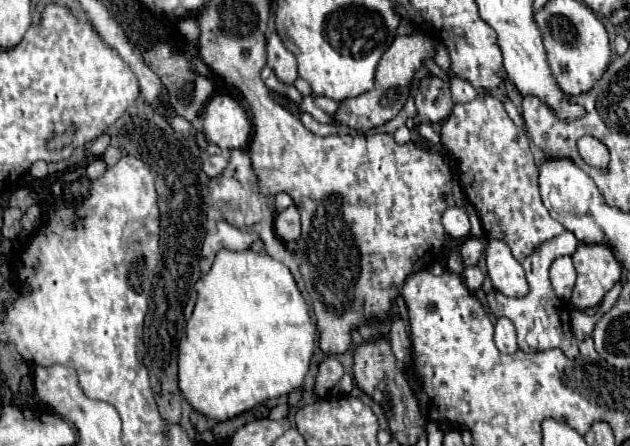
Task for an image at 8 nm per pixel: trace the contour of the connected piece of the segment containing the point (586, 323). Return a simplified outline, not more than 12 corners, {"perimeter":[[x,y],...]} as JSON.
{"perimeter":[[574,310],[570,314],[574,338],[584,340],[602,314]]}

